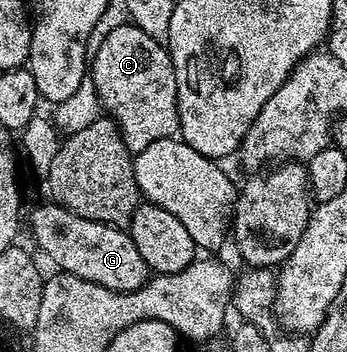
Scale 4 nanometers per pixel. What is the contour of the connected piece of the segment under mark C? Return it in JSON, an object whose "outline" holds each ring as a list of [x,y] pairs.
{"outline":[[[131,22],[99,37],[98,43],[100,45],[97,48],[95,45],[90,56],[90,88],[100,100],[101,109],[120,127],[120,137],[129,152],[137,154],[146,150],[146,146],[152,142],[175,137],[180,130],[178,86],[167,47],[161,41],[150,38],[146,30]]]}

